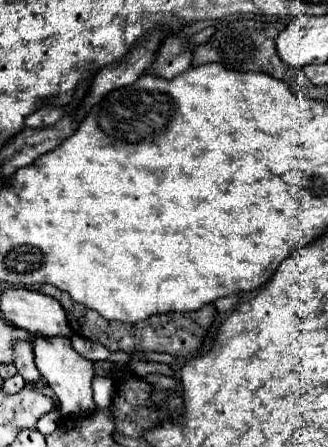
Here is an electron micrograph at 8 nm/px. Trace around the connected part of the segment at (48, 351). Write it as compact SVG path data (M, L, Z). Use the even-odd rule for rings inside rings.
M36 333L32 349L34 349L34 363L40 375L54 389L60 401L62 415L90 415L92 411L96 411L96 405L92 401L92 377L96 375L94 363L86 361L72 349L70 337L42 337Z

